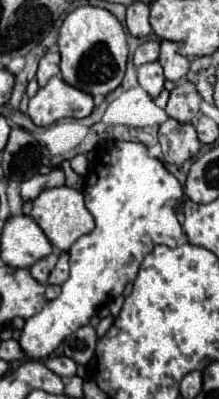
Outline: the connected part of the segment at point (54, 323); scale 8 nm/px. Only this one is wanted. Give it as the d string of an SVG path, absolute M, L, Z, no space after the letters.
M115 141L113 149L103 149L91 161L83 185L85 207L95 219L95 229L77 239L69 249L71 275L61 285L61 295L25 321L19 345L27 359L49 357L65 337L87 325L91 317L115 297L119 297L129 281L137 277L143 257L155 245L175 247L183 235L169 207L171 199L181 201L183 187L163 167L159 159L147 155L145 145L131 141Z

